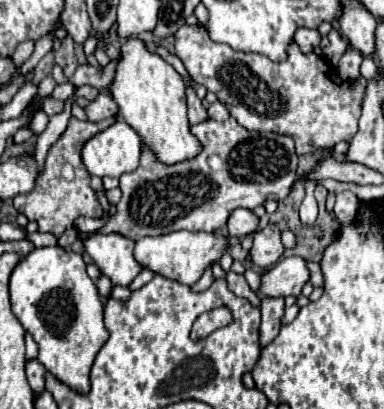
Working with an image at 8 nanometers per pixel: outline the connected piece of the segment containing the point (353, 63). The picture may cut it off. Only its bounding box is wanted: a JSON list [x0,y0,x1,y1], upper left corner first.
[338,47,362,79]

